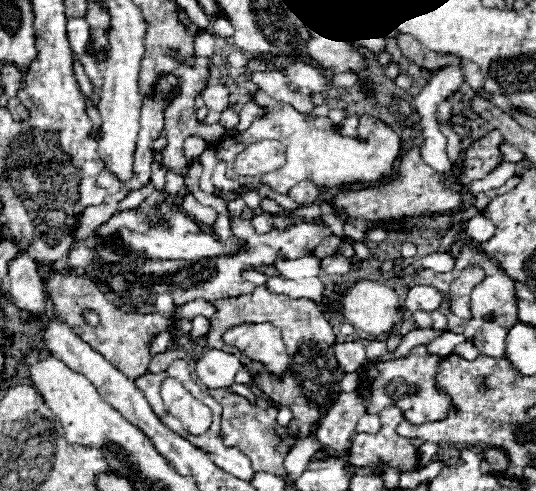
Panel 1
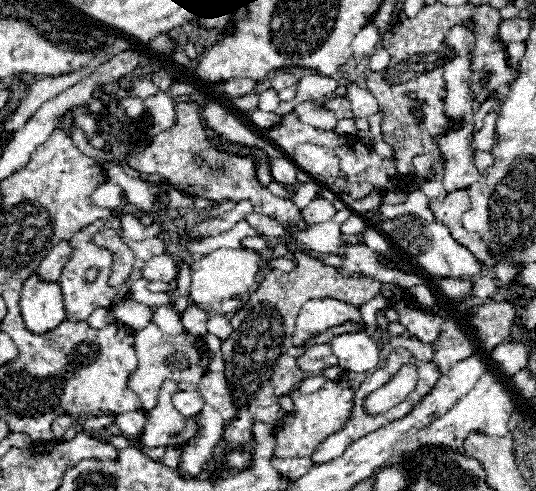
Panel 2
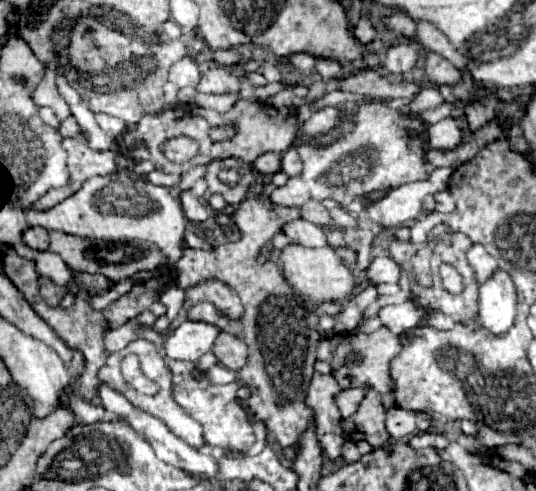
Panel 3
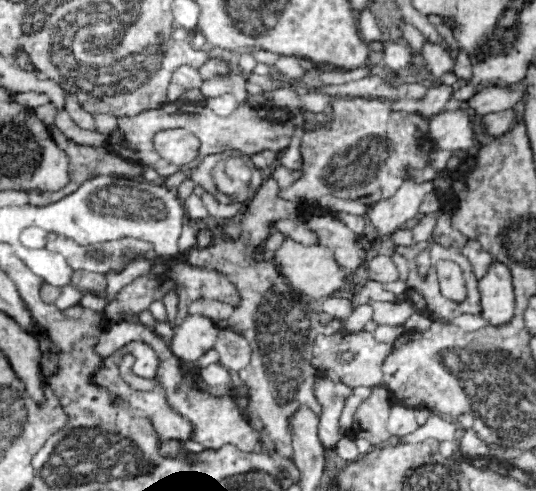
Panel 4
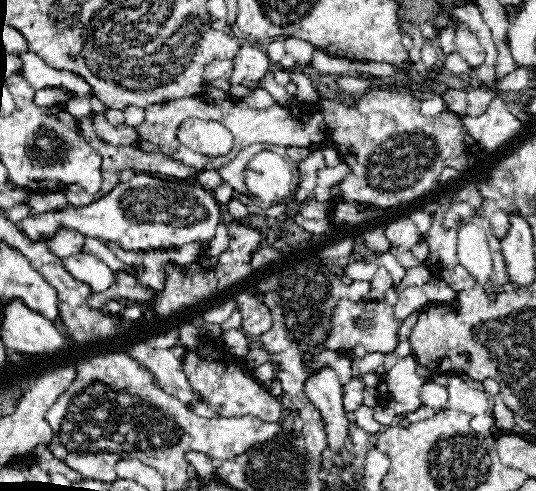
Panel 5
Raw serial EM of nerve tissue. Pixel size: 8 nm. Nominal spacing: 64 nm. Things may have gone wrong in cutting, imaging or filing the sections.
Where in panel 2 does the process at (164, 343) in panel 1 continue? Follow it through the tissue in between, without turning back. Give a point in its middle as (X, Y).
(427, 327)

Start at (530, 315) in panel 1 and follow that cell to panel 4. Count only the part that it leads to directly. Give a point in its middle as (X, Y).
(479, 259)

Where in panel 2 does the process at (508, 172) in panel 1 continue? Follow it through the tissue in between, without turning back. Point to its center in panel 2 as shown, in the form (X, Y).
(85, 121)

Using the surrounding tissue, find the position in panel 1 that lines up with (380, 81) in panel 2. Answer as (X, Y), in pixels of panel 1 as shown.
(203, 69)

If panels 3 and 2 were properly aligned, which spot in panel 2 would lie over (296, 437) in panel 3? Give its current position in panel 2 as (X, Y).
(233, 444)

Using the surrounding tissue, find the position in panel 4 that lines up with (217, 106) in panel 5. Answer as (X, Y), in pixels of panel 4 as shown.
(184, 112)

